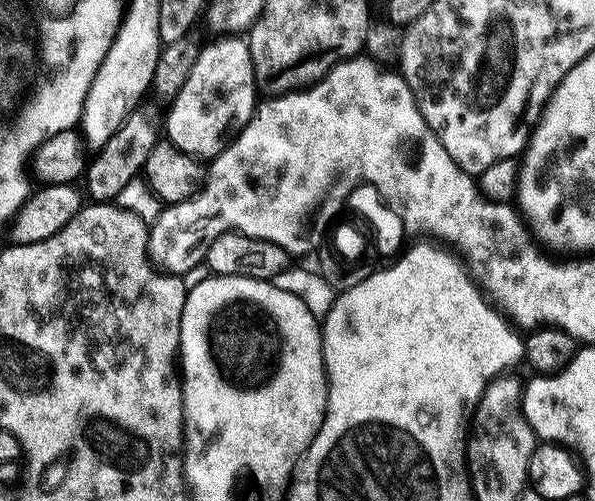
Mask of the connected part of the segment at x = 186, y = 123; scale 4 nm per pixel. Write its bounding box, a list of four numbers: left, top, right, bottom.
[166,35,256,159]

